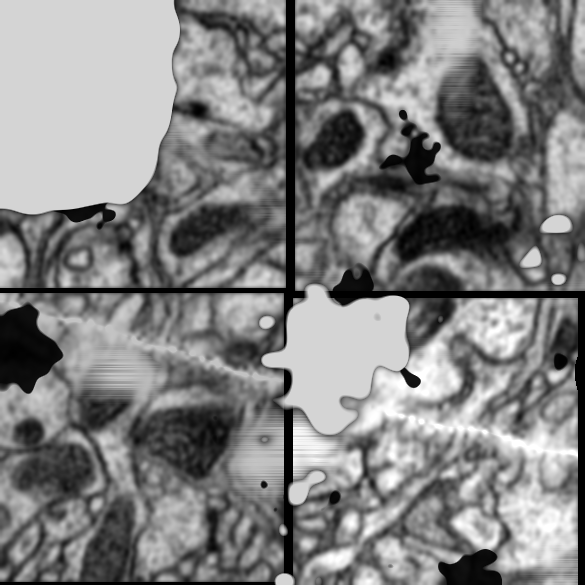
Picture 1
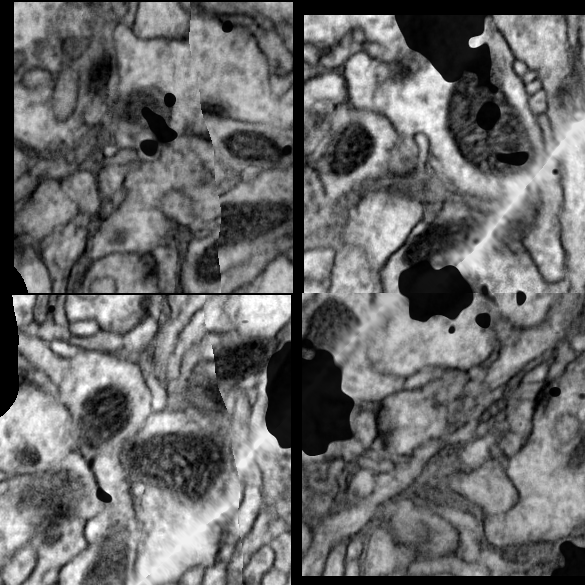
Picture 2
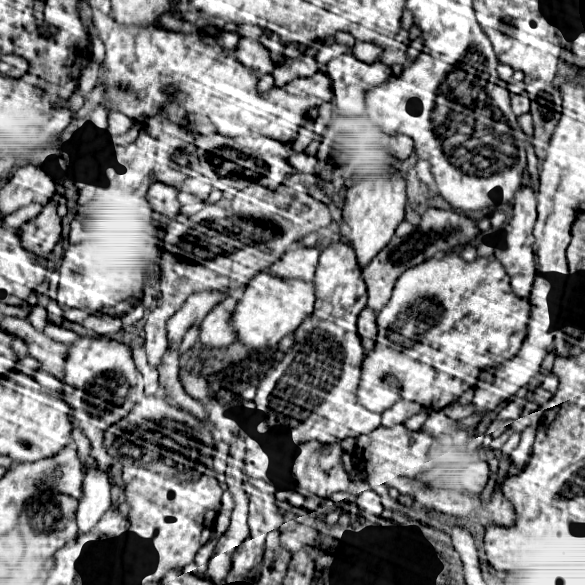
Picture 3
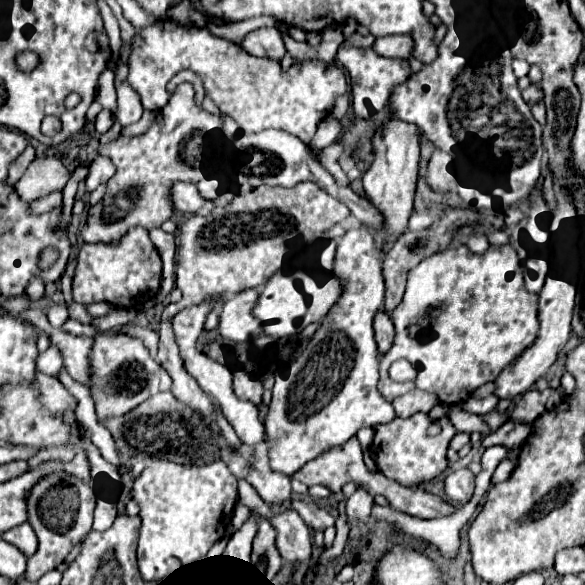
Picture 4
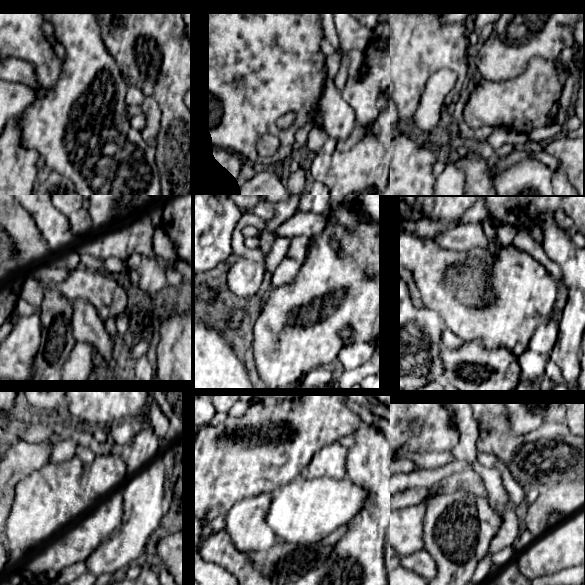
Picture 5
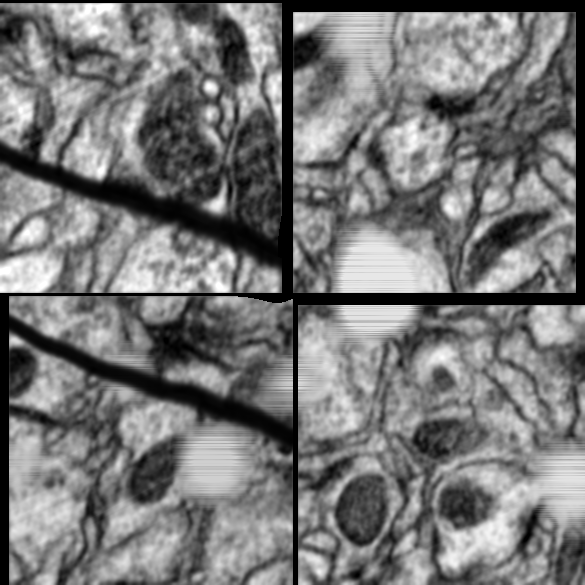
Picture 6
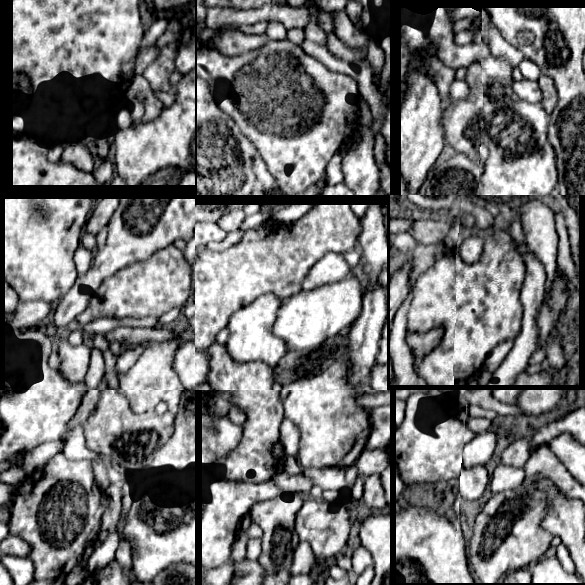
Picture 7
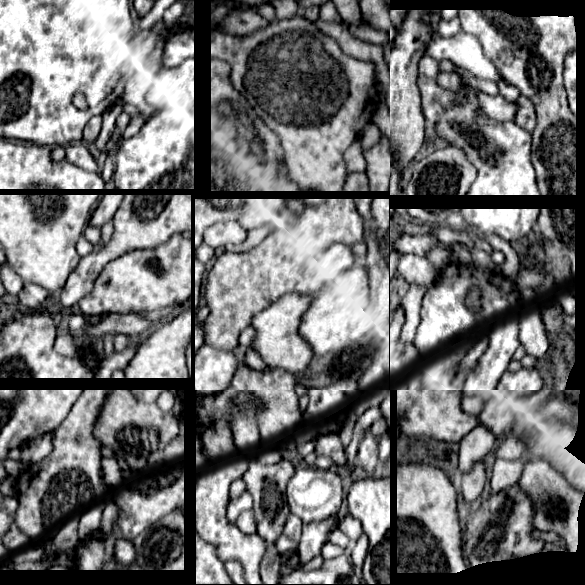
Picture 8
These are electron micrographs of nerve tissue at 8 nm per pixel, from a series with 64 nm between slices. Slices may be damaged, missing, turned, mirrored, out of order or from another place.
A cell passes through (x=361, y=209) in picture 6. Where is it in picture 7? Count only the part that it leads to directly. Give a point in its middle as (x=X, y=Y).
(x=375, y=494)

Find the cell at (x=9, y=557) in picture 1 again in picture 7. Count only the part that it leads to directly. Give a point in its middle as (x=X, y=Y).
(x=16, y=546)

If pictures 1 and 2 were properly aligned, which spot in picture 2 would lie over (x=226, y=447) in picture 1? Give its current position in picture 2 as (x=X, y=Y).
(x=223, y=471)

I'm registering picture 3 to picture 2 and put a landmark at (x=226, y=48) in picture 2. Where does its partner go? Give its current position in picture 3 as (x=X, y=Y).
(x=206, y=63)

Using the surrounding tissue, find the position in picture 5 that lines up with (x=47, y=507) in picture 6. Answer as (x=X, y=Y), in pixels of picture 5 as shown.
(x=425, y=46)

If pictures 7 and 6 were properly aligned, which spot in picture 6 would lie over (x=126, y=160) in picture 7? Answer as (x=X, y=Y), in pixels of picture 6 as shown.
(x=132, y=435)

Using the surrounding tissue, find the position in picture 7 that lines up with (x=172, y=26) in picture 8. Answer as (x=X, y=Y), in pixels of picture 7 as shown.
(x=187, y=33)

